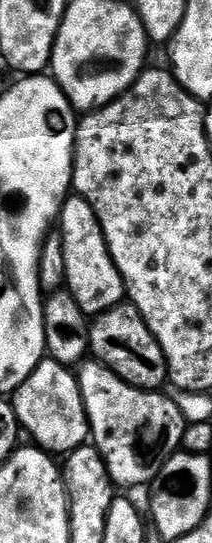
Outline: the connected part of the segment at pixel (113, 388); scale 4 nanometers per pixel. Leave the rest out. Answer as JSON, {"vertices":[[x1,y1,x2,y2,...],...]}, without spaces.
{"vertices":[[85,361,80,364,77,384,81,386,81,396,85,402,85,412,89,418,89,433,92,446,103,457,107,465,107,473,113,478,114,484,121,487,141,487,152,484,153,478,165,462,176,455,181,447,181,438,185,432,187,422,183,413,160,390,144,391,132,387,123,381,111,369,102,363]]}

